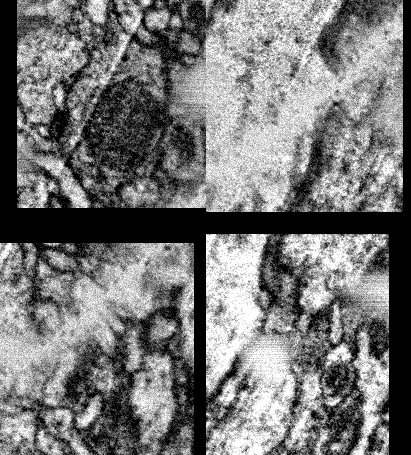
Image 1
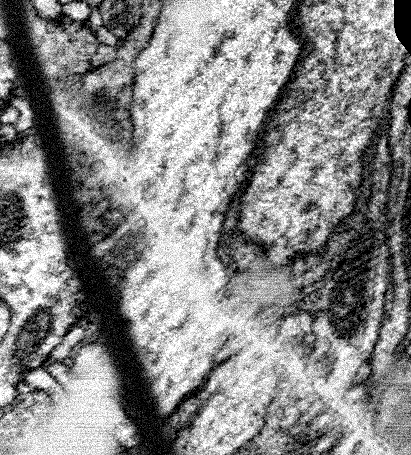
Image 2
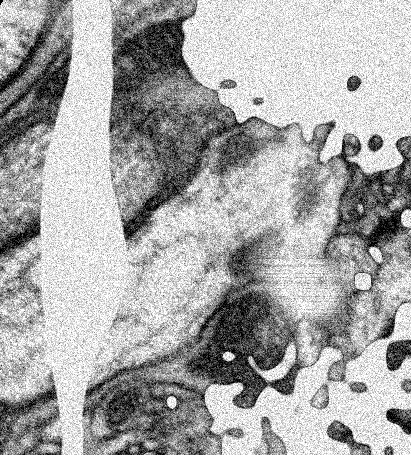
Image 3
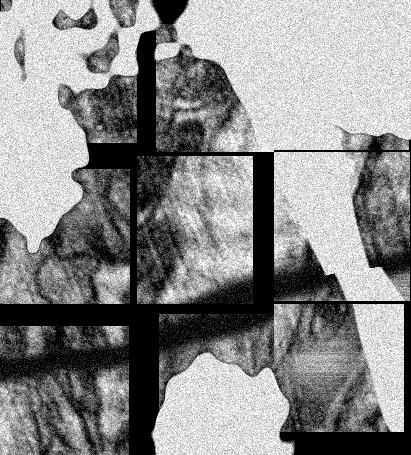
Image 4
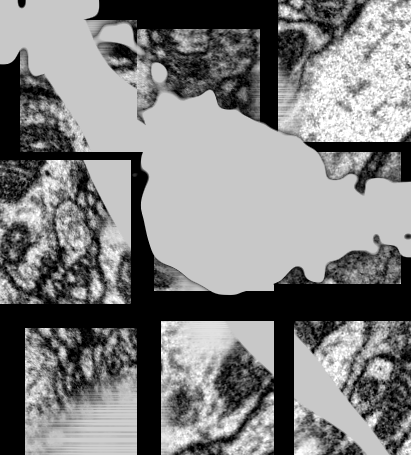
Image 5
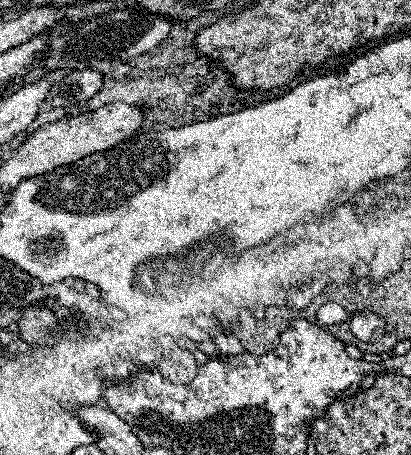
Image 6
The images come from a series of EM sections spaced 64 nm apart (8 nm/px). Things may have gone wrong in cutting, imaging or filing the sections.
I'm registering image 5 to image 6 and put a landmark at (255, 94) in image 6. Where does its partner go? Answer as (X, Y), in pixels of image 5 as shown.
(381, 159)

